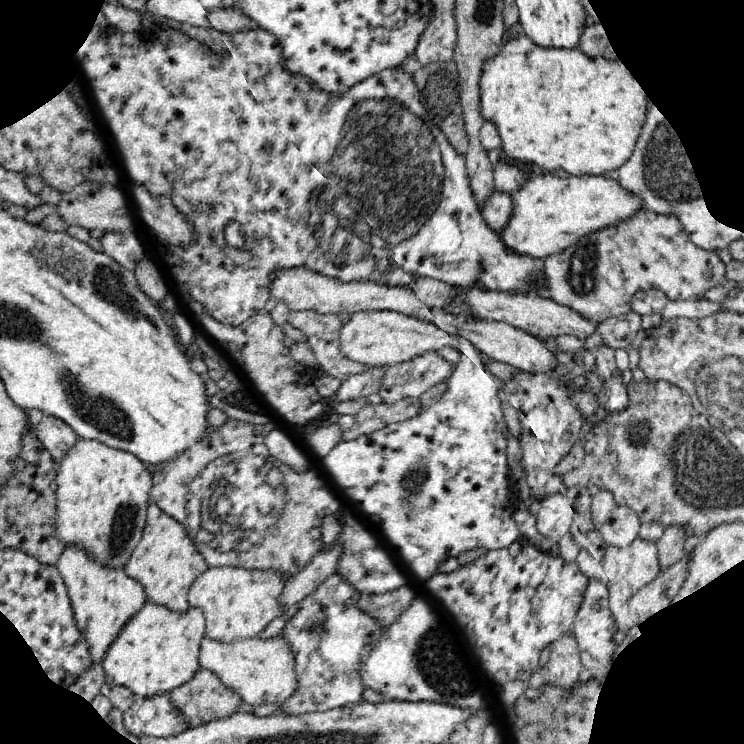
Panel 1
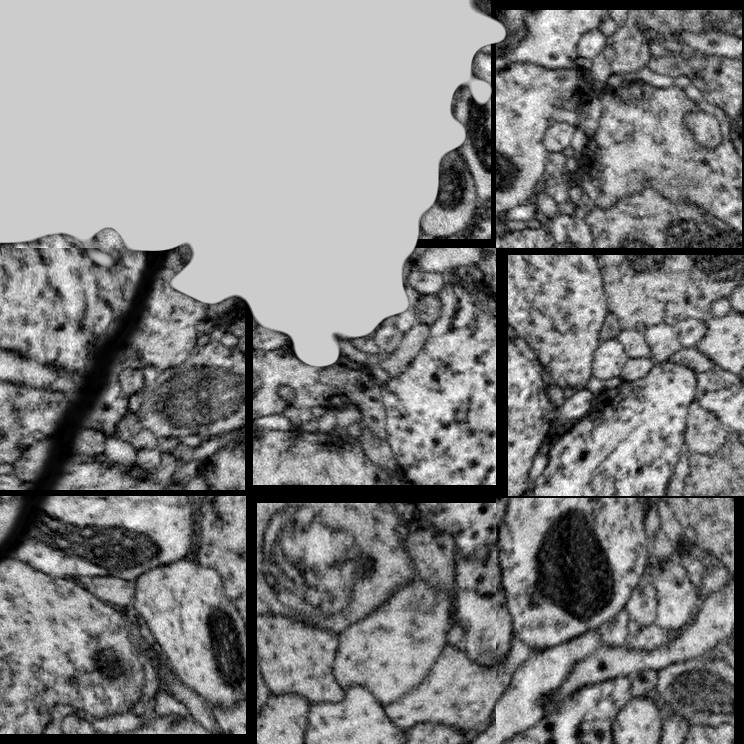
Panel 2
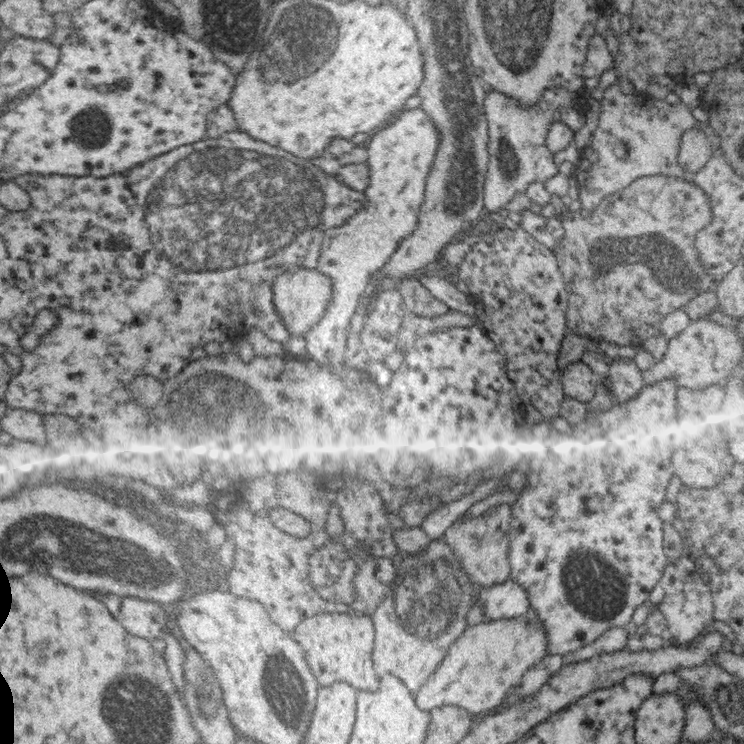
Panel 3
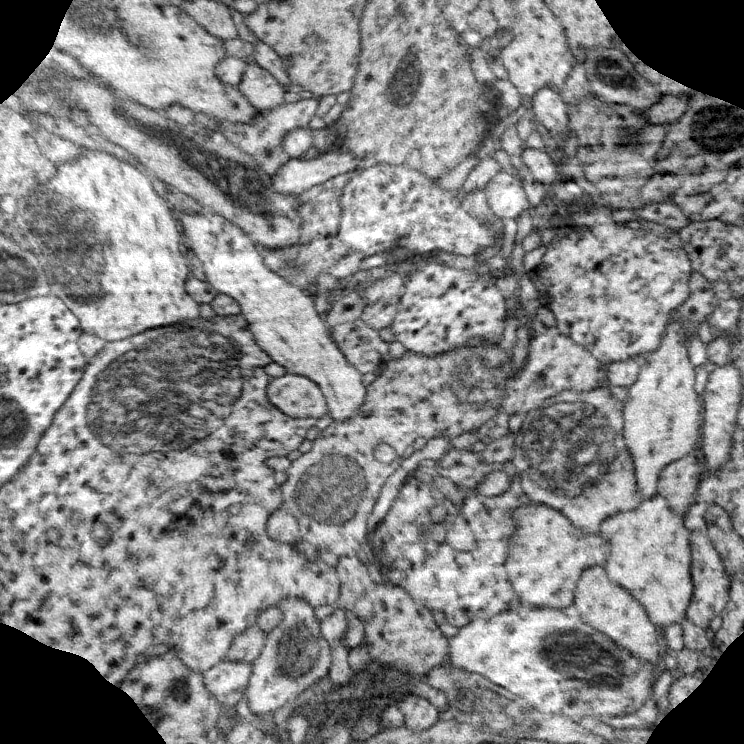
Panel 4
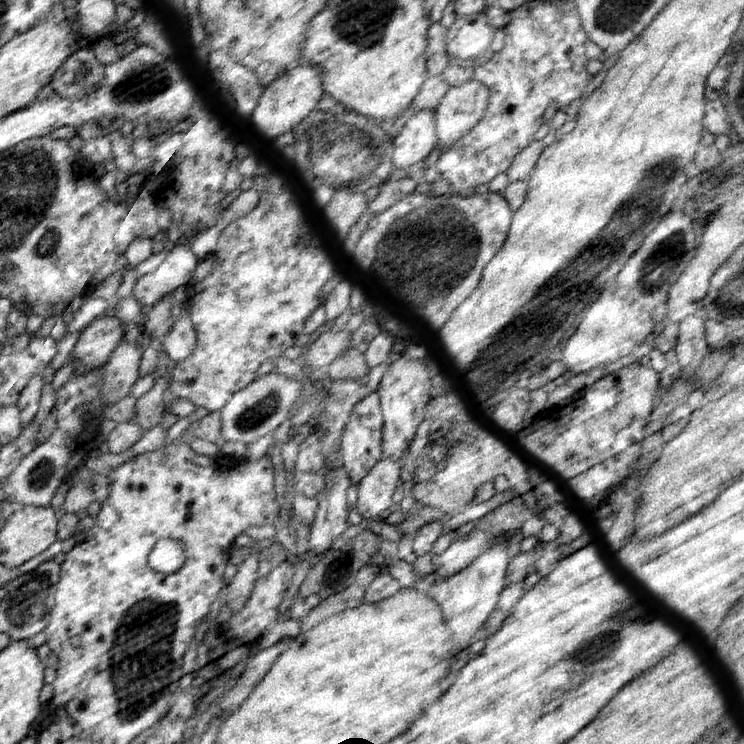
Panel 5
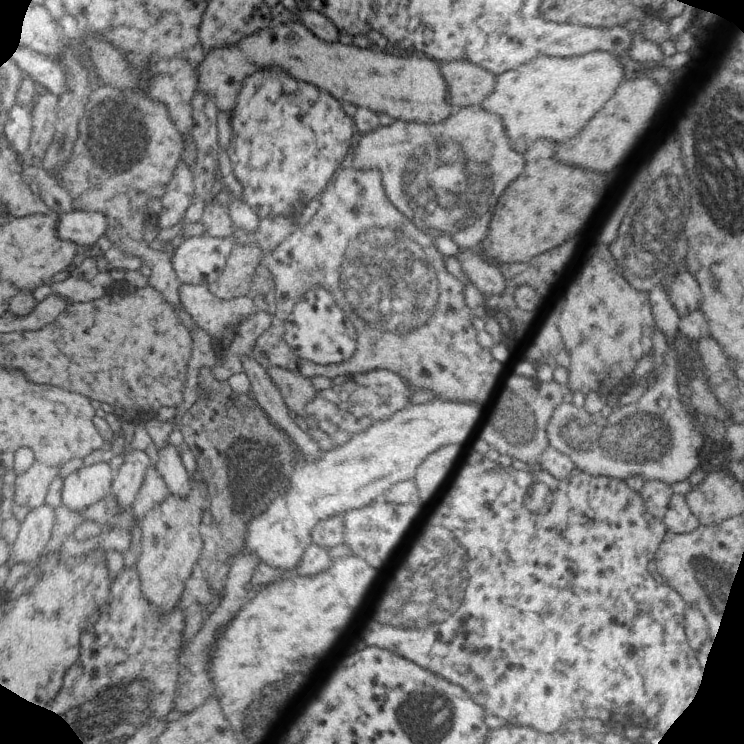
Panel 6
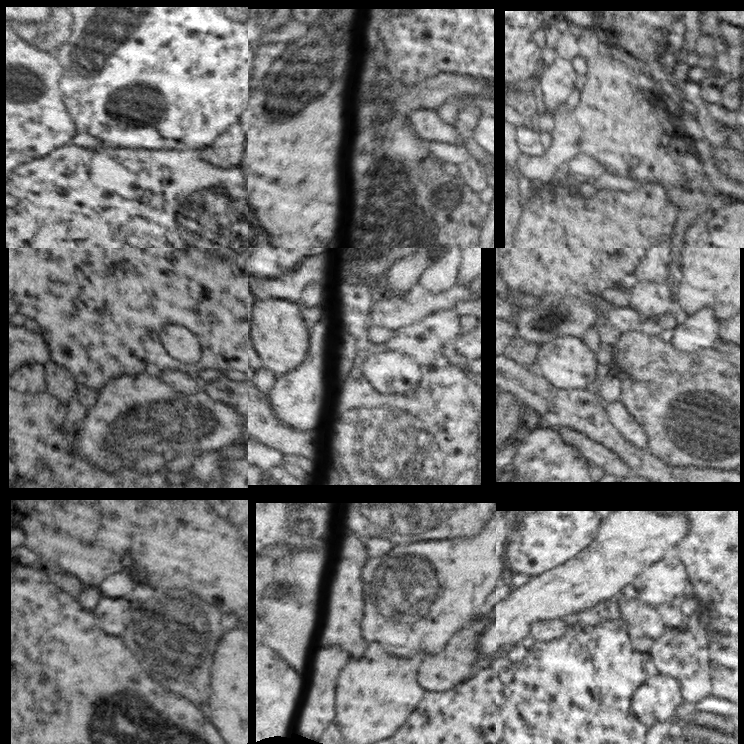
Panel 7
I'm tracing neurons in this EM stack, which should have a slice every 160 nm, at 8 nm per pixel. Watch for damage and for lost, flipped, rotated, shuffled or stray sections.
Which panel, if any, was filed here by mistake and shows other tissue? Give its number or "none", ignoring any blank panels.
5

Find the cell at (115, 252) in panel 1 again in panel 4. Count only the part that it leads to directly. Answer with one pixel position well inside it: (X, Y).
(225, 677)

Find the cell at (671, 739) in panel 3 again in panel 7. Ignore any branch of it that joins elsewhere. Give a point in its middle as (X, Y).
(656, 700)

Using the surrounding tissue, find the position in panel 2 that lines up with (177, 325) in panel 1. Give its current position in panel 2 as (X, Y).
(121, 440)

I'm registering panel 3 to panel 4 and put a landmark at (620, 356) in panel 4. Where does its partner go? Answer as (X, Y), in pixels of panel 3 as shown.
(524, 580)

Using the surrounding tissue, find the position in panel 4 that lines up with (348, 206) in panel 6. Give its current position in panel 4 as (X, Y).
(546, 346)

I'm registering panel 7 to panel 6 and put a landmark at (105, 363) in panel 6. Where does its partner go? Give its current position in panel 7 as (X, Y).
(603, 241)

